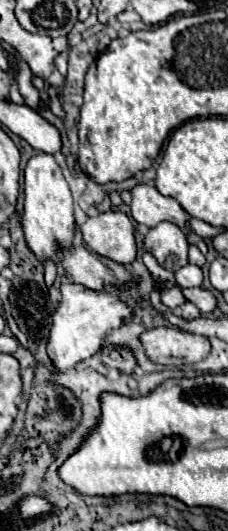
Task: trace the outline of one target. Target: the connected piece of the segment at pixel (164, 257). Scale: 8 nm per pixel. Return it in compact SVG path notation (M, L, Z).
M164 221L148 231L144 237L144 249L156 257L158 265L168 271L178 271L188 265L188 241L186 235L172 223Z

